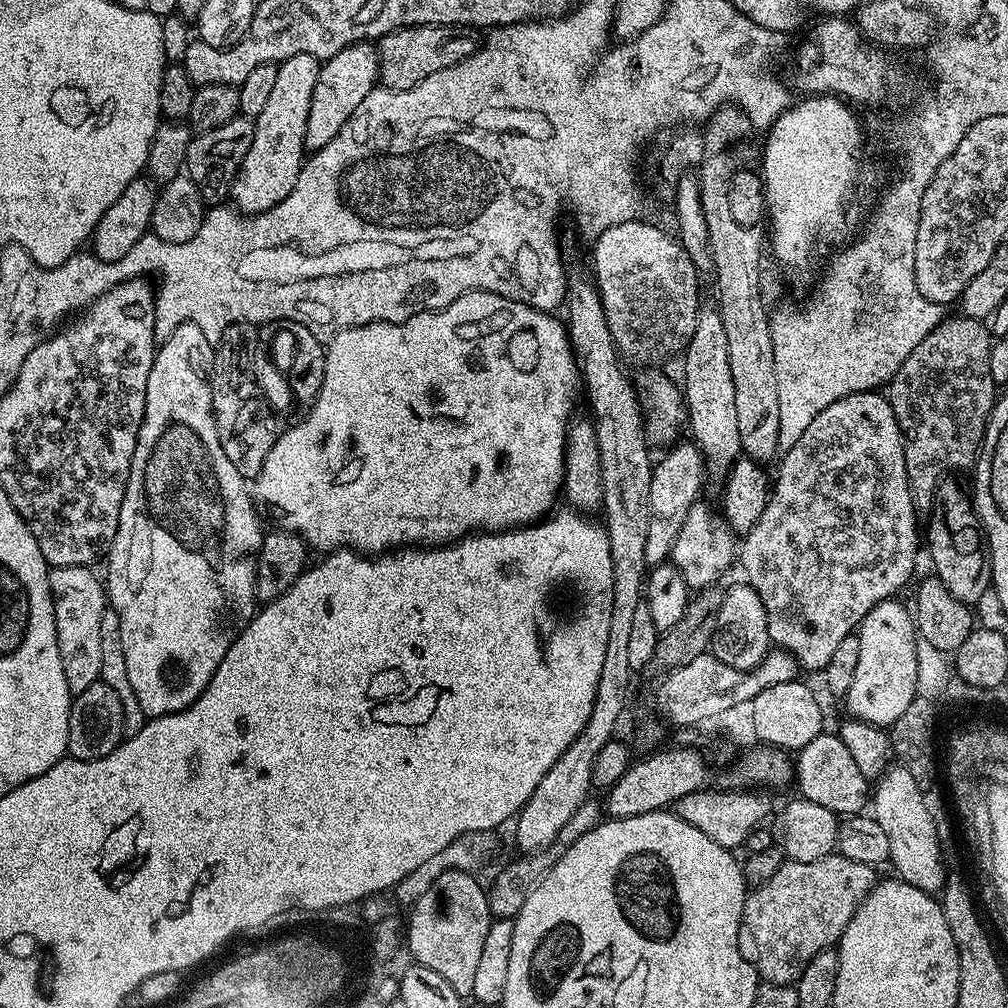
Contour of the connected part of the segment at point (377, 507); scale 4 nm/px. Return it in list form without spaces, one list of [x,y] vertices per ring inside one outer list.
[[[467,292],[462,294],[450,306],[439,310],[429,310],[418,312],[411,316],[409,320],[403,320],[397,324],[390,322],[374,322],[373,324],[363,324],[353,328],[344,328],[327,341],[324,357],[326,358],[326,370],[322,378],[322,390],[318,398],[307,409],[308,417],[301,424],[296,424],[293,428],[288,428],[277,435],[274,446],[270,454],[266,454],[266,462],[262,466],[259,476],[254,480],[254,500],[261,509],[268,511],[268,516],[273,520],[277,529],[285,532],[297,532],[303,538],[309,549],[320,551],[320,554],[327,554],[337,550],[351,550],[361,554],[384,554],[389,550],[399,550],[405,546],[443,546],[458,540],[464,539],[469,534],[479,534],[481,532],[502,532],[510,528],[518,528],[535,524],[547,517],[549,513],[557,507],[556,495],[560,496],[564,487],[564,443],[568,441],[568,425],[572,412],[572,399],[576,396],[576,388],[581,387],[582,377],[578,371],[576,354],[572,347],[572,342],[568,337],[567,327],[563,323],[556,321],[557,317],[550,312],[543,312],[537,308],[531,308],[529,304],[523,304],[517,300],[507,300],[493,292]]]

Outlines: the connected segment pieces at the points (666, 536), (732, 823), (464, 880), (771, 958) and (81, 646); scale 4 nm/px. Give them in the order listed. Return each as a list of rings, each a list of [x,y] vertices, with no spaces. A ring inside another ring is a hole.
[[[677,443],[661,460],[655,461],[650,478],[650,527],[646,533],[645,565],[655,566],[665,563],[674,550],[674,542],[678,532],[686,522],[686,514],[690,514],[690,506],[701,499],[700,491],[706,485],[704,457],[695,443]]]
[[[709,786],[697,792],[682,794],[682,798],[676,800],[674,811],[678,818],[682,818],[682,822],[690,822],[690,826],[702,830],[702,834],[706,834],[706,838],[711,838],[713,842],[718,842],[718,846],[736,850],[736,847],[739,849],[743,845],[750,830],[761,827],[774,812],[772,800],[768,797],[771,795],[767,791],[740,791],[744,792],[731,792],[728,788]]]
[[[471,871],[442,874],[411,907],[412,917],[406,920],[406,948],[412,951],[411,959],[446,978],[462,998],[471,997],[474,990],[486,930],[490,930],[494,919],[485,885],[480,885],[474,876]]]
[[[833,854],[814,862],[788,860],[780,865],[778,874],[770,882],[753,887],[744,897],[743,927],[752,935],[752,944],[756,947],[754,963],[757,973],[765,984],[791,984],[810,966],[810,958],[827,948],[836,948],[842,934],[854,918],[856,908],[865,895],[878,883],[877,869],[871,864],[854,862],[850,858]]]
[[[66,566],[52,568],[48,573],[52,601],[54,602],[54,622],[58,630],[58,650],[62,654],[62,670],[66,670],[66,682],[73,694],[86,690],[95,680],[100,679],[102,670],[102,614],[106,610],[106,588],[88,566]]]

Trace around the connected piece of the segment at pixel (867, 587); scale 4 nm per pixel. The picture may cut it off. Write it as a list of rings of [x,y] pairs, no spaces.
[[[879,391],[855,392],[822,410],[806,431],[802,438],[794,442],[794,446],[784,453],[784,461],[780,469],[774,472],[774,487],[772,496],[766,502],[766,510],[762,510],[762,518],[754,522],[749,532],[743,533],[742,543],[738,548],[738,564],[744,567],[743,579],[762,598],[762,606],[766,606],[766,622],[768,623],[768,639],[777,649],[784,649],[798,663],[804,672],[819,673],[830,662],[834,650],[842,638],[853,635],[864,623],[866,614],[875,604],[893,599],[896,591],[907,582],[916,568],[916,555],[922,552],[922,528],[916,525],[918,513],[916,503],[910,490],[910,482],[906,478],[906,454],[904,453],[904,439],[898,426],[898,418],[894,418],[894,410],[890,406],[887,395]]]

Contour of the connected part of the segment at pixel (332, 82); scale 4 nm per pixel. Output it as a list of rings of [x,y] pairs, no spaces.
[[[372,42],[351,44],[346,50],[338,50],[334,58],[323,61],[320,65],[318,83],[314,86],[314,95],[310,97],[310,118],[306,118],[306,138],[304,147],[309,153],[322,150],[342,126],[346,126],[346,118],[362,106],[366,94],[377,87],[380,74],[380,53]]]

